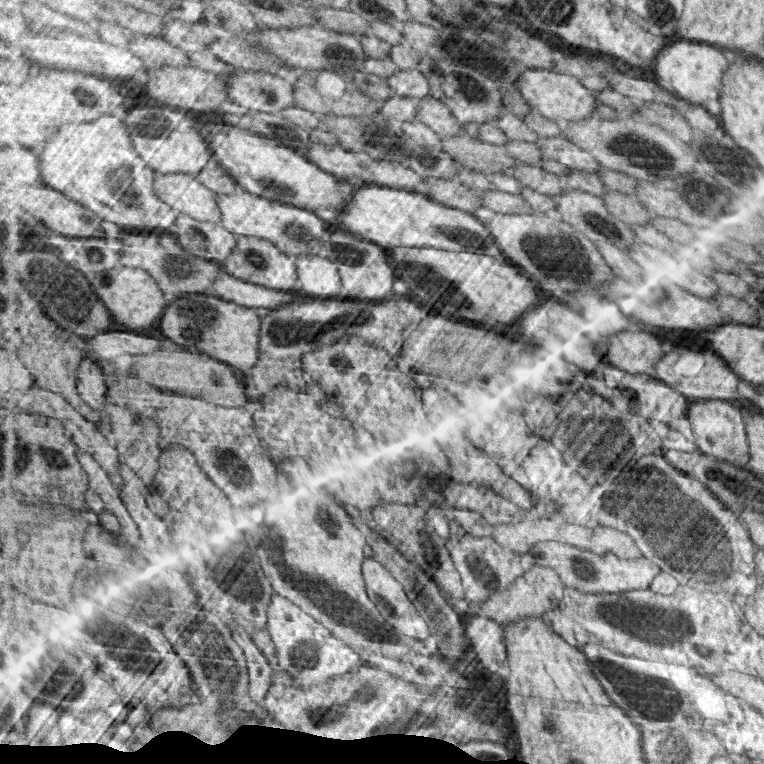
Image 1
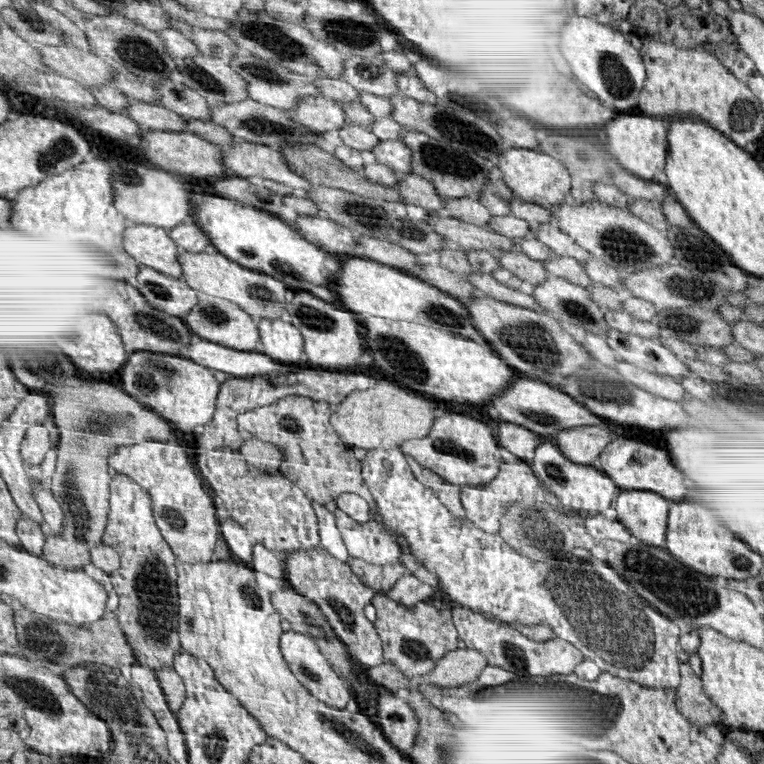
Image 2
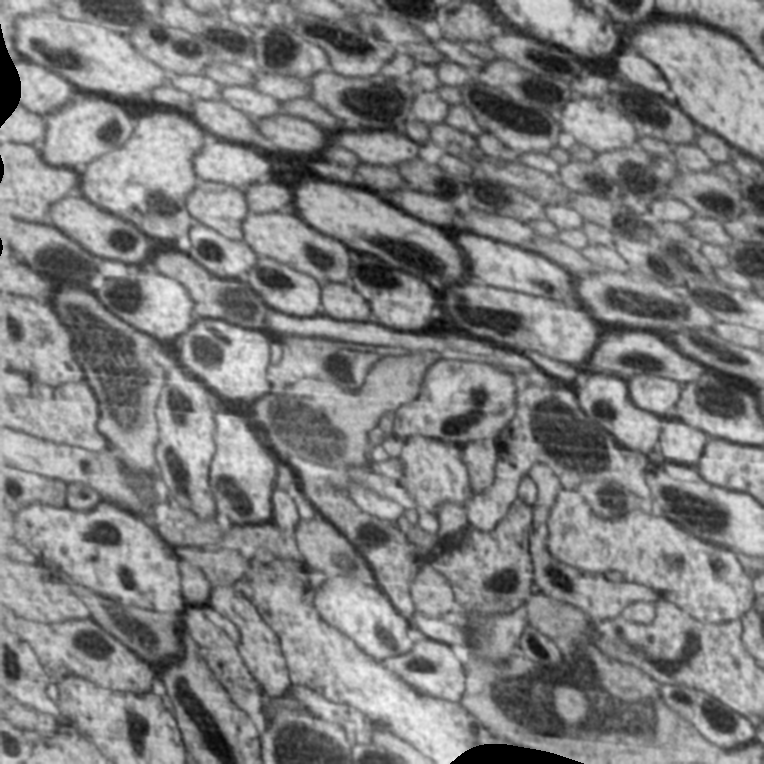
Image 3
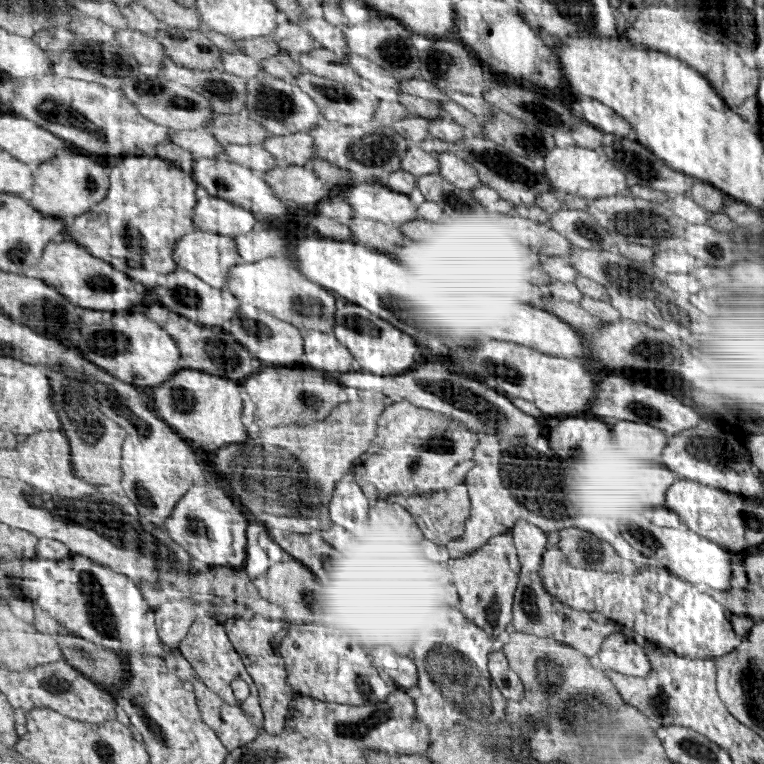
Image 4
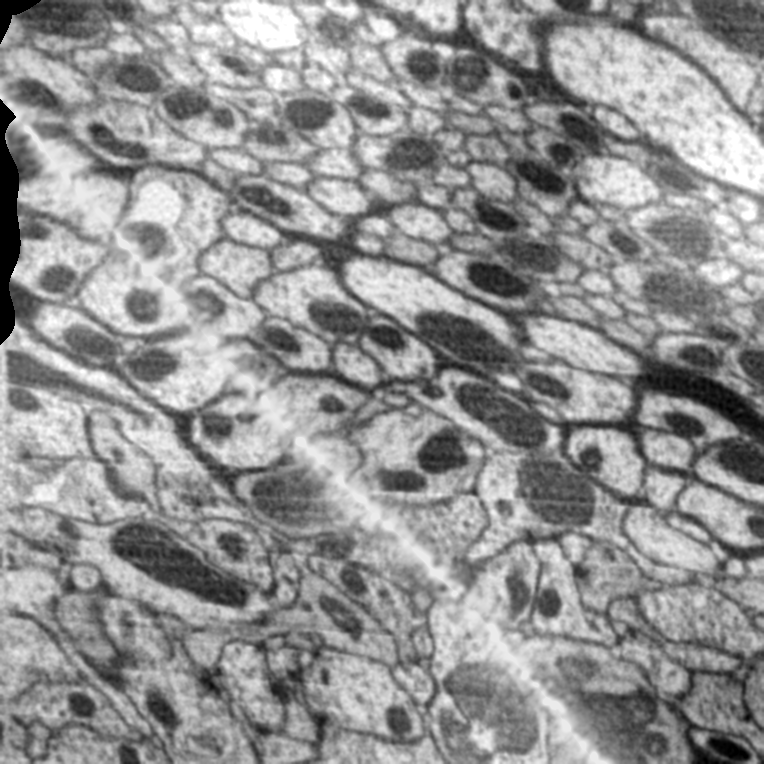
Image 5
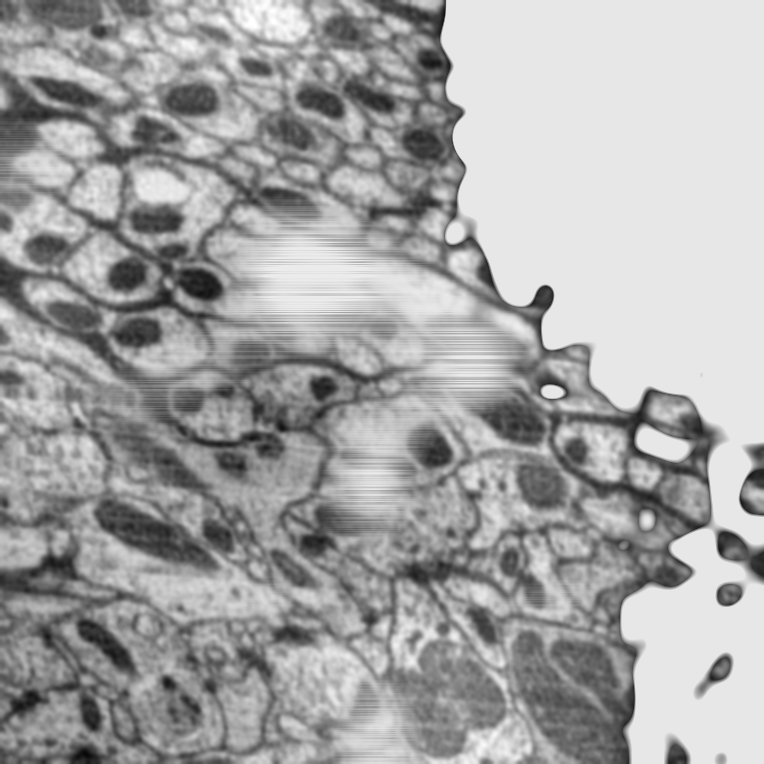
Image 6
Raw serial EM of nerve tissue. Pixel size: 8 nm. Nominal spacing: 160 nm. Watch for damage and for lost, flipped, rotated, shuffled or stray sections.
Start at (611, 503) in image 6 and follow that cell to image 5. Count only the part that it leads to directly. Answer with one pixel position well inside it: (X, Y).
(650, 534)

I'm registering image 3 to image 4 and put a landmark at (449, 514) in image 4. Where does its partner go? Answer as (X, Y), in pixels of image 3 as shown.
(476, 467)

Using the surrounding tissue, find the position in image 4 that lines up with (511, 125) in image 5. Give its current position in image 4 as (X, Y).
(499, 117)

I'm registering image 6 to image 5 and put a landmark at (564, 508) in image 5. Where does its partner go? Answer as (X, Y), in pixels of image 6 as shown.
(548, 500)

